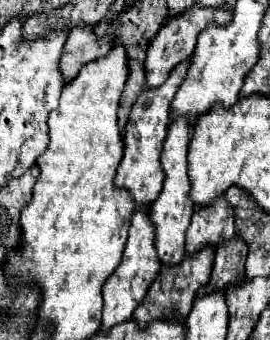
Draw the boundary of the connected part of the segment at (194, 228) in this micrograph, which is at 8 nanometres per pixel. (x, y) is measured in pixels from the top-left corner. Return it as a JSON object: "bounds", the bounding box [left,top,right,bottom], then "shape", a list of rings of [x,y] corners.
{"bounds":[186,196,234,250],"shape":[[[218,196],[208,206],[198,206],[186,230],[186,250],[196,250],[202,242],[214,242],[234,236],[234,210],[226,196]]]}

